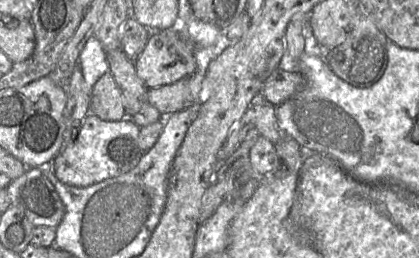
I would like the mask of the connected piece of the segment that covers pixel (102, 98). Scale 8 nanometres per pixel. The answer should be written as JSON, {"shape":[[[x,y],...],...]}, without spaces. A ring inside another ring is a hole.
{"shape":[[[108,71],[96,82],[90,96],[90,112],[105,121],[126,118],[122,92]]]}

